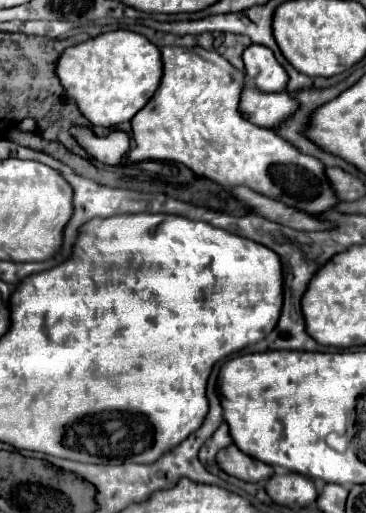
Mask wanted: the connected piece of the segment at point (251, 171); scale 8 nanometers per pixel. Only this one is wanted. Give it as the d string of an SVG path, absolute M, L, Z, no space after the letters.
M162 46L160 52L162 52L162 66L164 66L162 68L160 86L154 92L154 98L150 98L150 102L130 120L132 132L134 132L134 140L136 140L136 146L128 152L130 160L174 160L174 162L182 162L190 170L194 170L198 176L214 180L214 182L218 182L222 186L250 186L252 190L256 190L260 194L266 194L268 198L280 200L286 206L294 206L294 208L304 210L308 214L322 214L322 212L326 212L326 210L330 210L330 208L334 208L338 204L338 198L336 198L334 190L330 188L330 182L328 182L328 178L324 174L322 162L318 158L302 154L298 148L294 148L292 144L288 144L286 140L276 136L272 130L262 130L260 126L254 126L252 122L246 122L246 118L242 118L242 112L238 108L238 100L240 100L240 92L242 92L242 86L244 86L244 74L240 74L226 58L222 58L218 52L204 50L202 46L192 46L192 48L186 48L186 46Z

